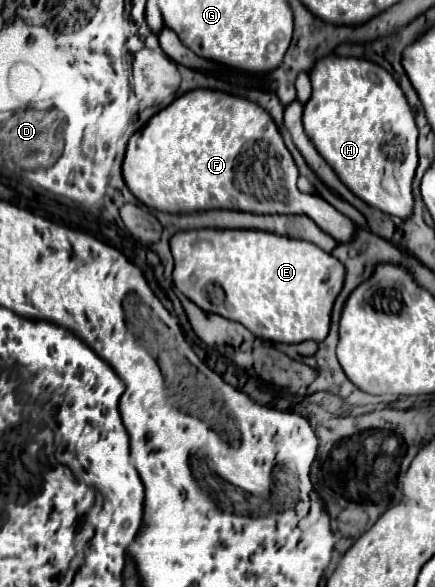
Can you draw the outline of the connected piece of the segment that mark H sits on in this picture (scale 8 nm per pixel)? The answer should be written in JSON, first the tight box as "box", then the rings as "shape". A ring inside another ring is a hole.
{"box":[303,54,419,218],"shape":[[[333,54],[321,58],[309,78],[313,94],[303,110],[303,126],[317,152],[355,196],[387,214],[407,218],[413,210],[411,182],[419,132],[395,78],[375,62]]]}

